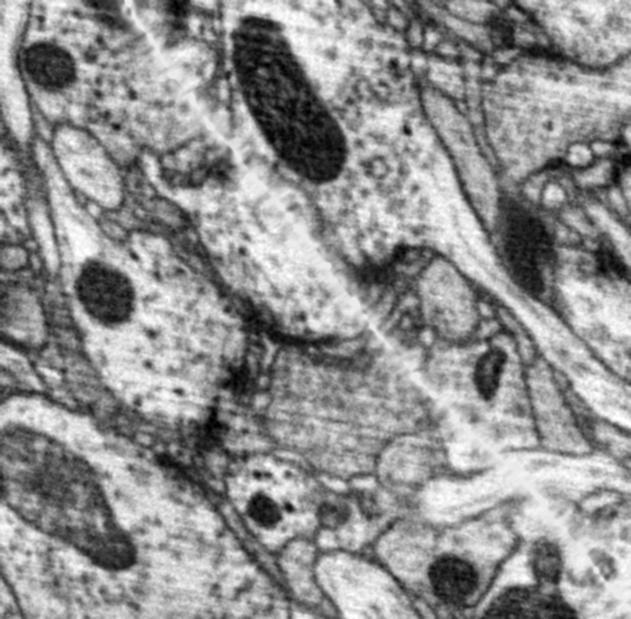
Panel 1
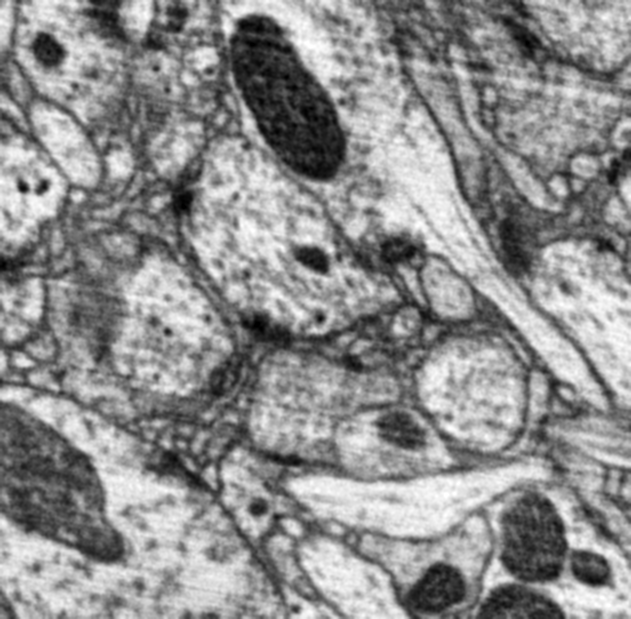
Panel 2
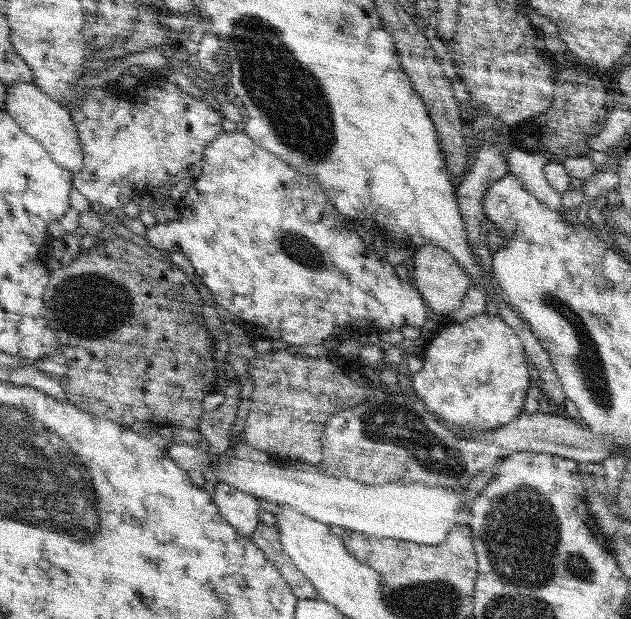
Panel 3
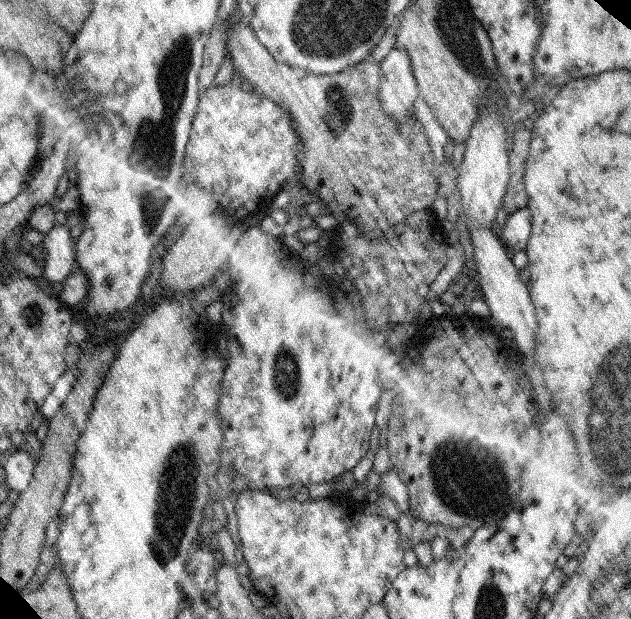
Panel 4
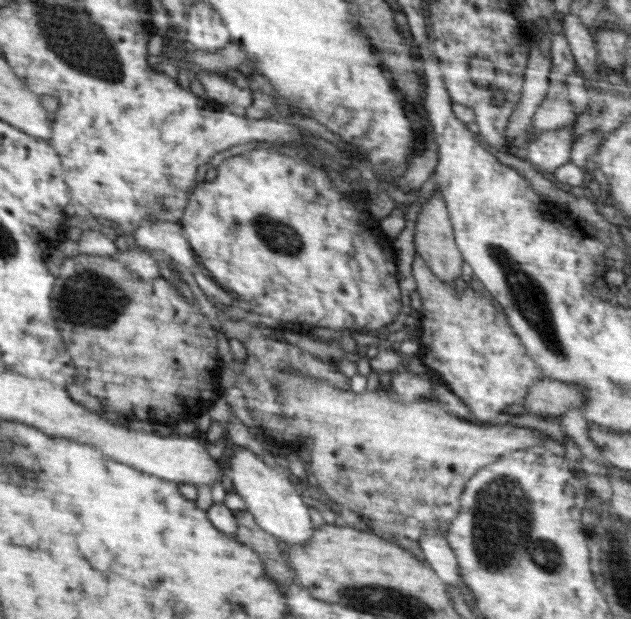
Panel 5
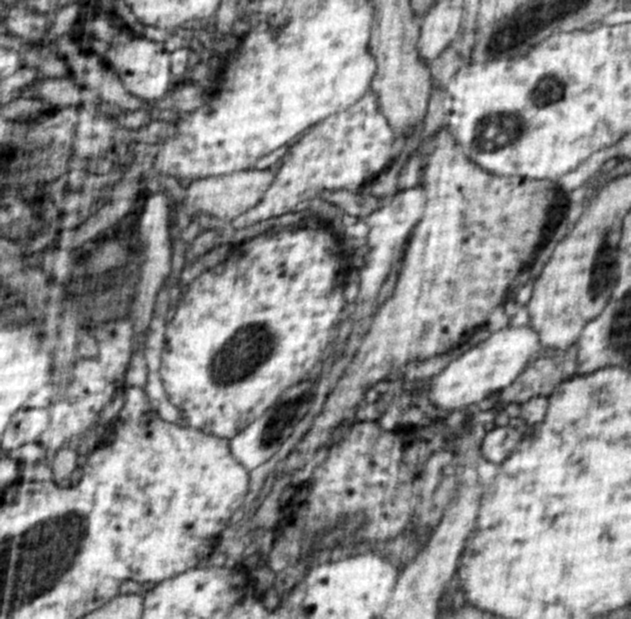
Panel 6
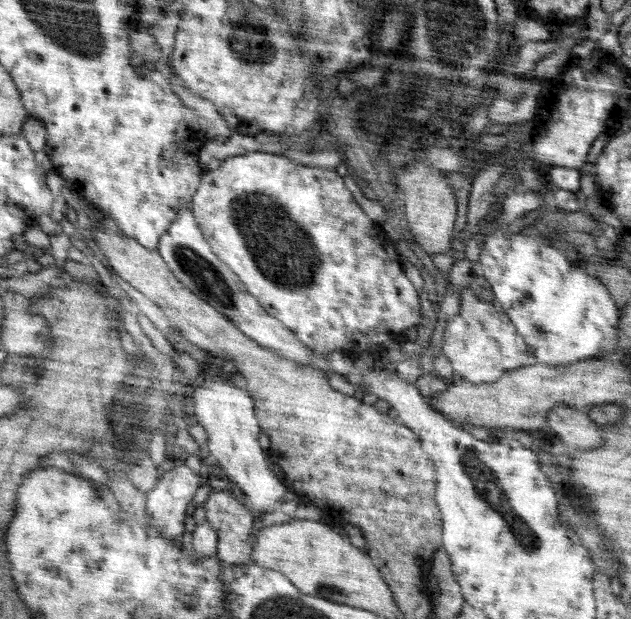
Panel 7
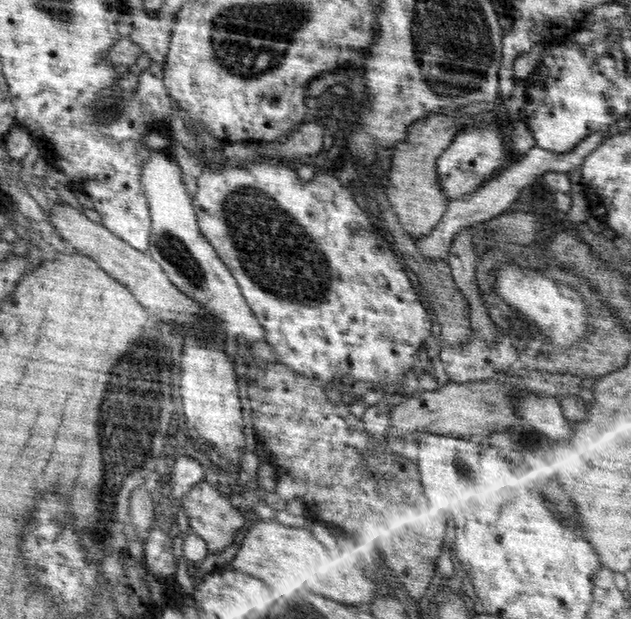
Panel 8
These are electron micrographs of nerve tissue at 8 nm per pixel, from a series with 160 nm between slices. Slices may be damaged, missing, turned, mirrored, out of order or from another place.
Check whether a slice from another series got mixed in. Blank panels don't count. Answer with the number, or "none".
none

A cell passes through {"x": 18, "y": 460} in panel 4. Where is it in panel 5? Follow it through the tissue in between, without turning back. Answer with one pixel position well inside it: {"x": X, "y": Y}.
{"x": 568, "y": 299}

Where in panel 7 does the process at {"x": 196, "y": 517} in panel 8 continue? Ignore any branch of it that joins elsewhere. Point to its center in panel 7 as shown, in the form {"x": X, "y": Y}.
{"x": 233, "y": 521}

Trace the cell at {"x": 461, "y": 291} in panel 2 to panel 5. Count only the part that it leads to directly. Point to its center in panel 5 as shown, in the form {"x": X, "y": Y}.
{"x": 434, "y": 241}

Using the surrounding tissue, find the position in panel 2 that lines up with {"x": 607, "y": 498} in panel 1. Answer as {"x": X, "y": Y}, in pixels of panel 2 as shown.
{"x": 611, "y": 503}

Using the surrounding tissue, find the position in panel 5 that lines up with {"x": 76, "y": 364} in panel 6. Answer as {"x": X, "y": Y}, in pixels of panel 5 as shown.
{"x": 264, "y": 69}

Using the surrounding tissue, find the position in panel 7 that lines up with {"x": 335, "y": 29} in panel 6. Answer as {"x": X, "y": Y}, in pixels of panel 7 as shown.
{"x": 596, "y": 333}

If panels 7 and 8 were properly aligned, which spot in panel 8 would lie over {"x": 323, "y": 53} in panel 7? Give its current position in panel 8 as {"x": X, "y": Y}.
{"x": 317, "y": 55}

